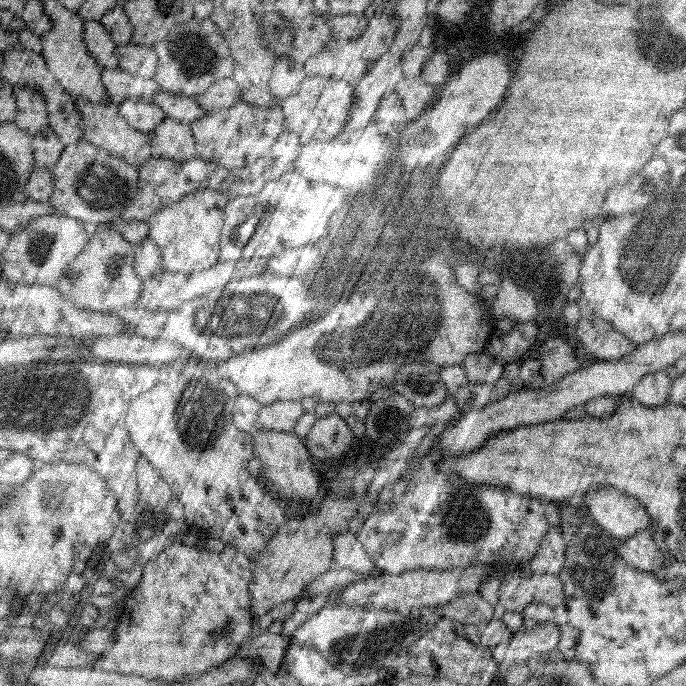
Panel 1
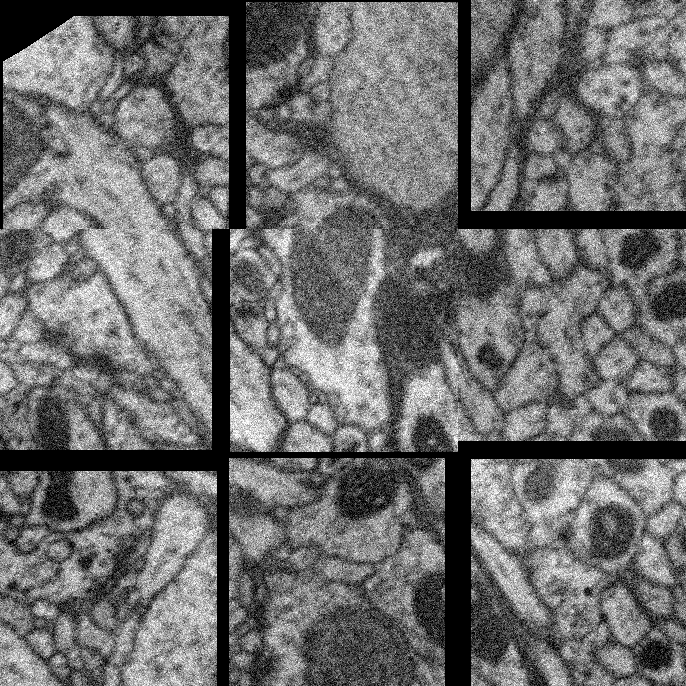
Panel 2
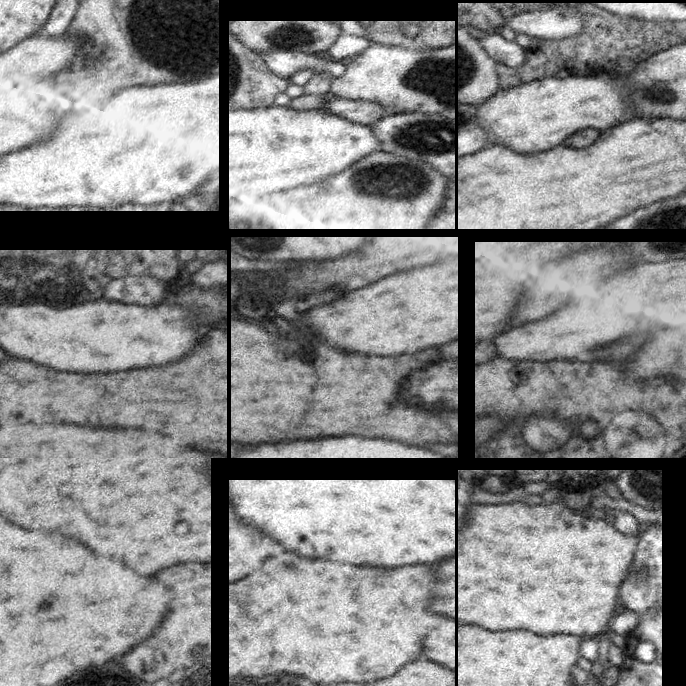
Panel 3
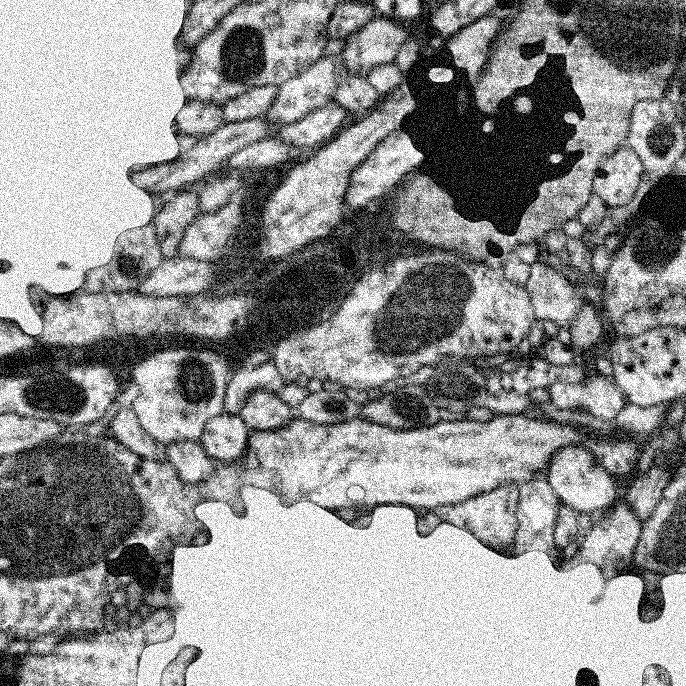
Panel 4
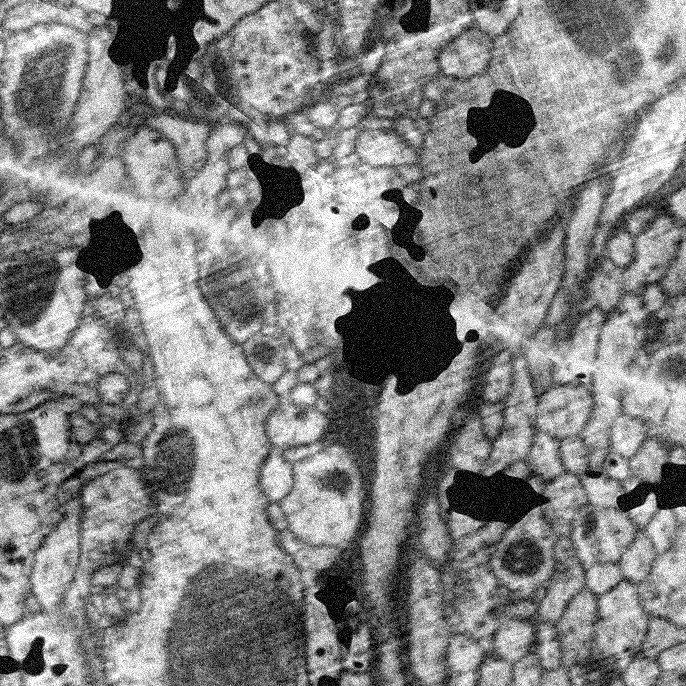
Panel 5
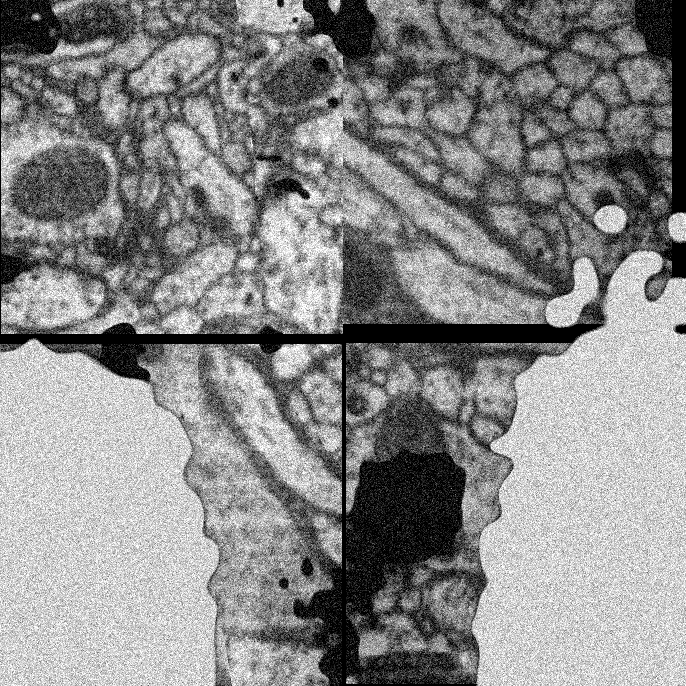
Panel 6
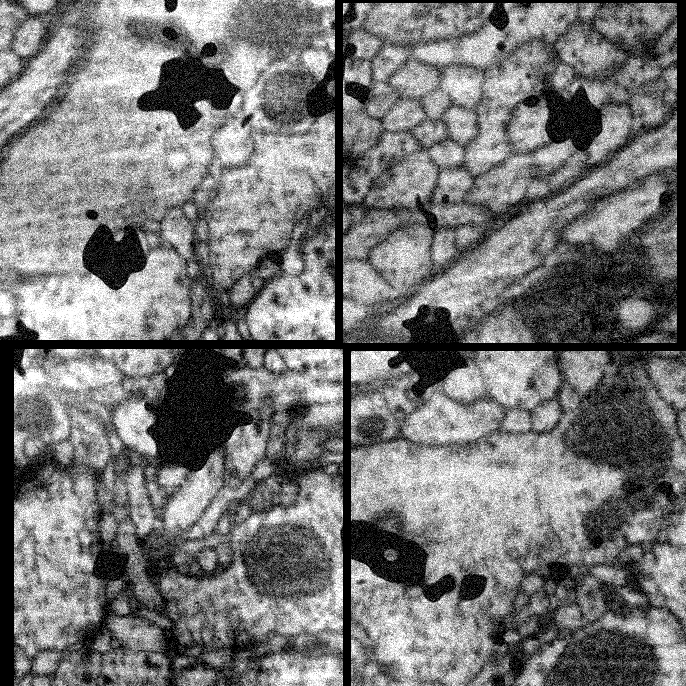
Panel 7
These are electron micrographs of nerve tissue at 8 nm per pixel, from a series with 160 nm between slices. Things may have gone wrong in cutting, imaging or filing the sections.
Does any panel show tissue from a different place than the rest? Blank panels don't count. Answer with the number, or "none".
3

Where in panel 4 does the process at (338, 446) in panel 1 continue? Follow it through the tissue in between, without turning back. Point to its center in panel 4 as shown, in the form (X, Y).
(331, 407)

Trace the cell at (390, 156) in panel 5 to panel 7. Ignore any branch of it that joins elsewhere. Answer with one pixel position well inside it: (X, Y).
(179, 231)

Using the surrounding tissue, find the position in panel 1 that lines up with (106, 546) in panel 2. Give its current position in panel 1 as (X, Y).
(309, 635)

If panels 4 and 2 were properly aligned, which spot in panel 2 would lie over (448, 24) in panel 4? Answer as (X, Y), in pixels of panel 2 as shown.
(563, 61)

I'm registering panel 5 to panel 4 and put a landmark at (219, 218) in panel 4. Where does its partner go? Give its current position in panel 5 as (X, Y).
(467, 409)

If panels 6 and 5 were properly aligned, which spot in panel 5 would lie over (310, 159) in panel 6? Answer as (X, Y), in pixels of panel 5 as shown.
(160, 339)

